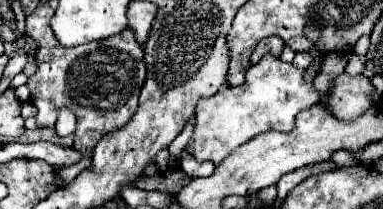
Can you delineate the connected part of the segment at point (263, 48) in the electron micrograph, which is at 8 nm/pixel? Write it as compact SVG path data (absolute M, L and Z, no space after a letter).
M268 36L268 38L264 38L264 40L258 42L258 46L256 46L254 52L252 52L250 62L256 64L264 54L272 54L272 56L278 58L278 56L282 54L282 48L284 48L284 42L282 42L278 36Z

